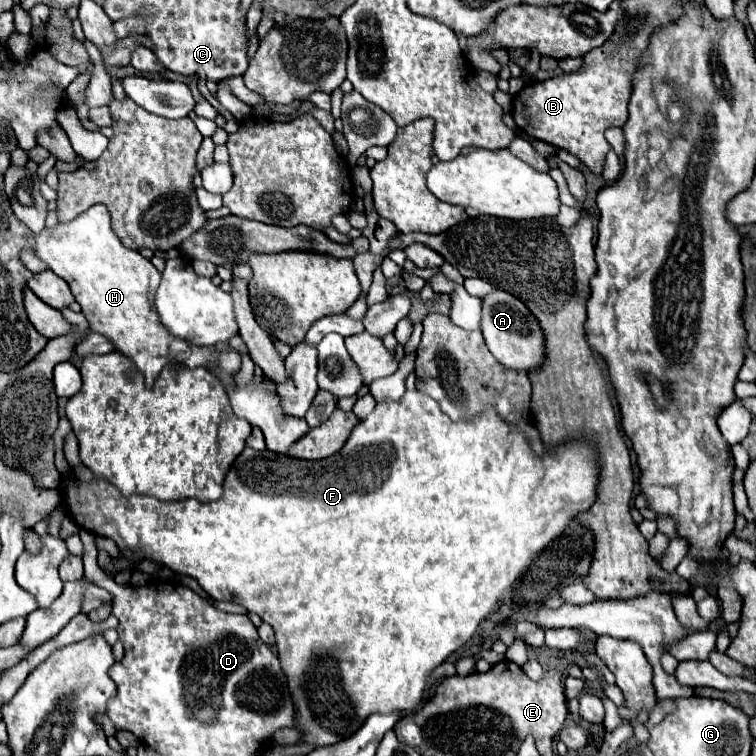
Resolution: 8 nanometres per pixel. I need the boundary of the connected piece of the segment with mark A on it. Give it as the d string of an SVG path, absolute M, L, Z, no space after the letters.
M492 291L482 299L482 325L480 325L486 345L492 355L508 369L532 371L544 361L544 335L536 317L528 307L506 291Z

